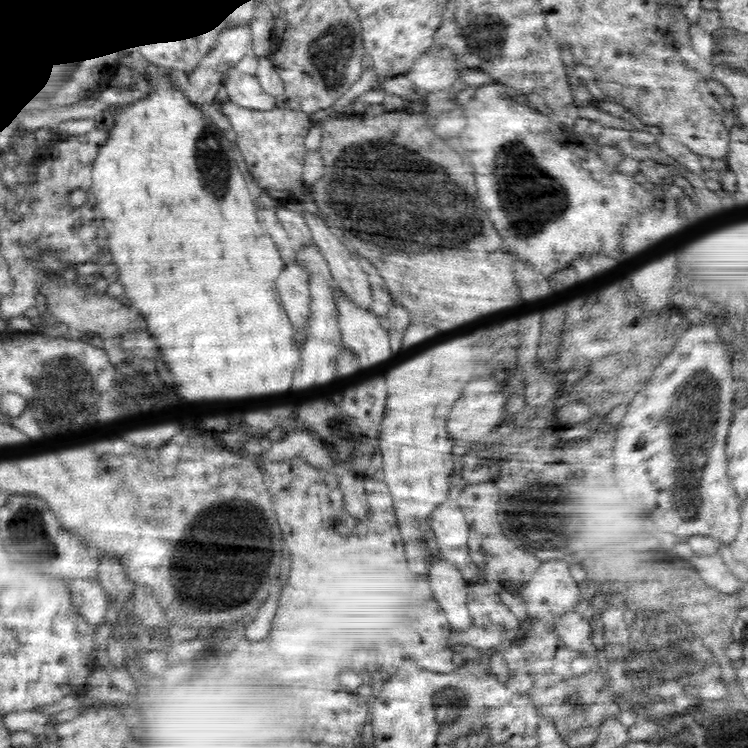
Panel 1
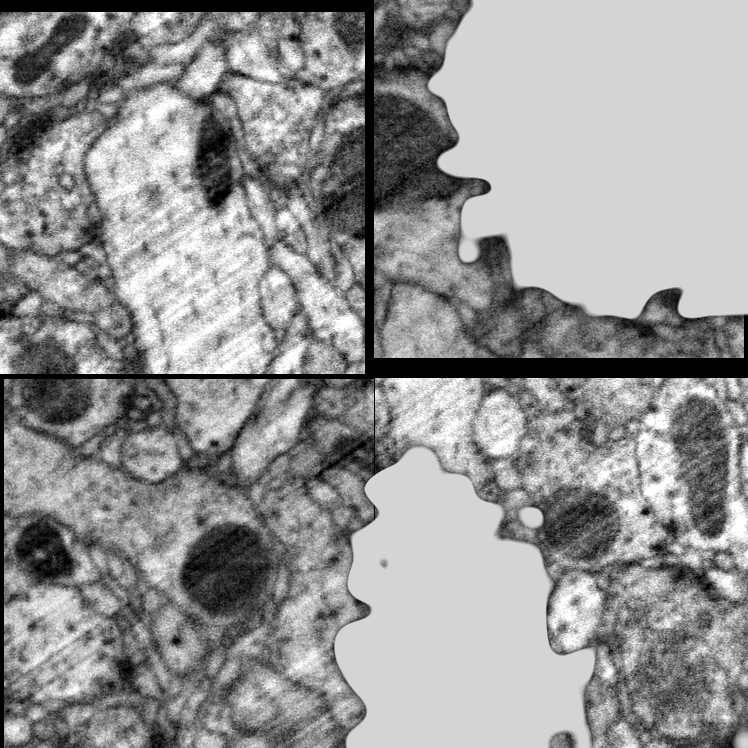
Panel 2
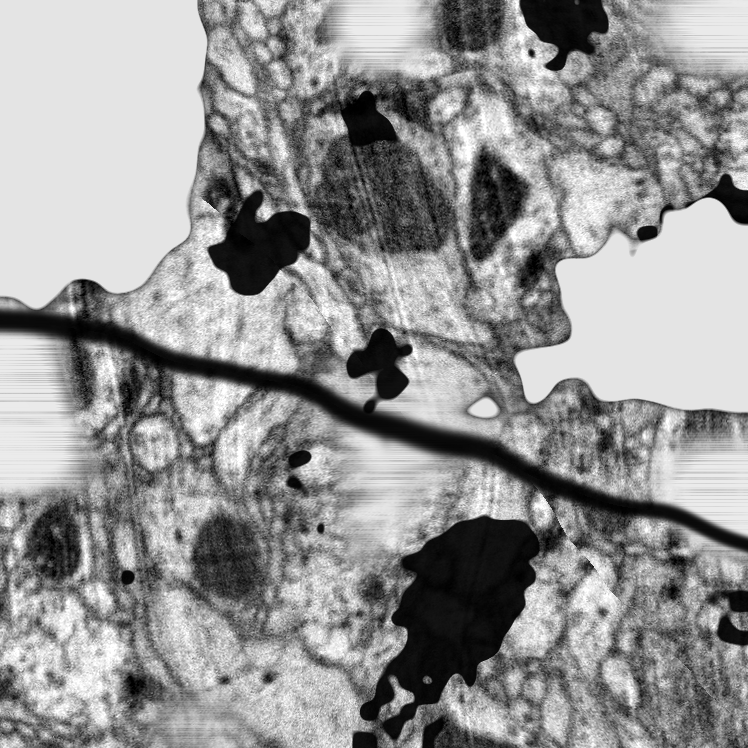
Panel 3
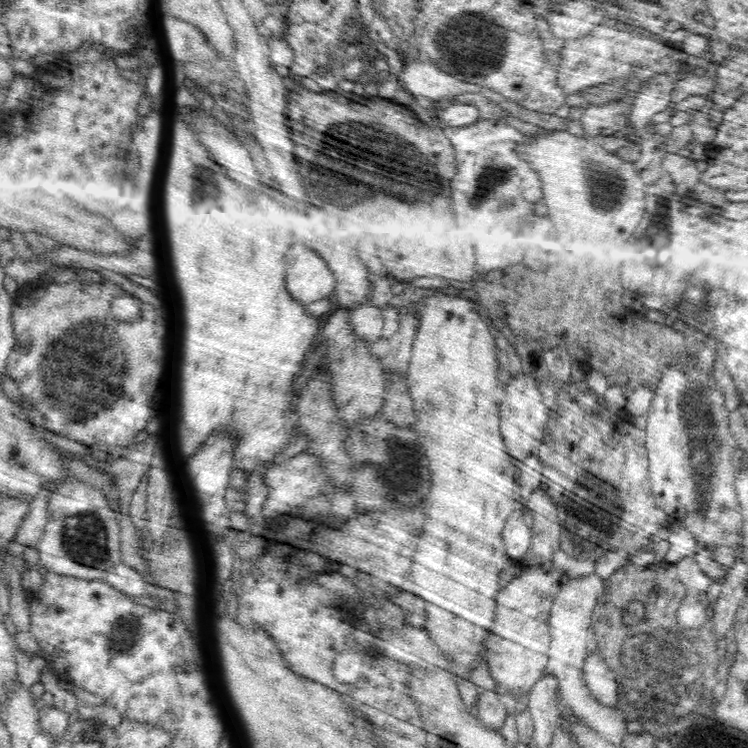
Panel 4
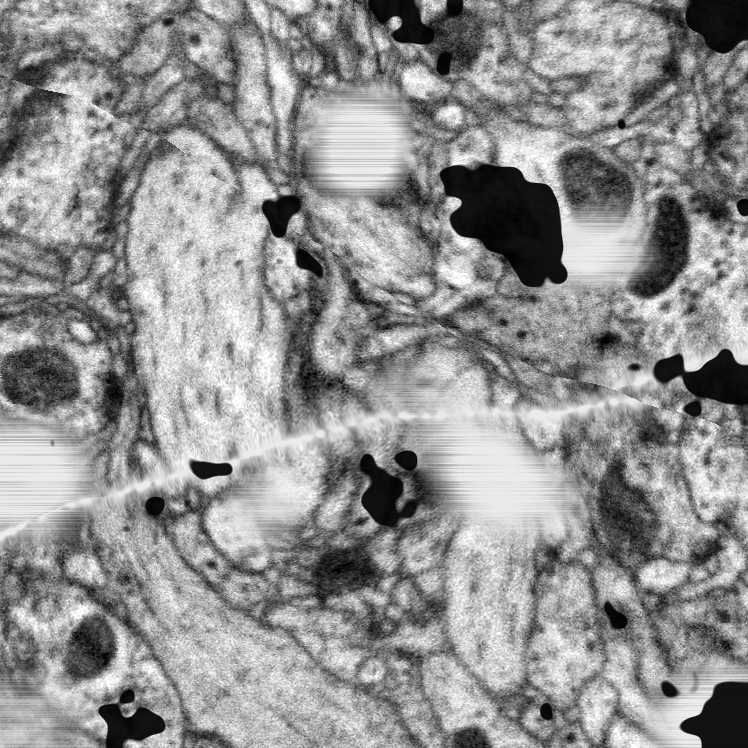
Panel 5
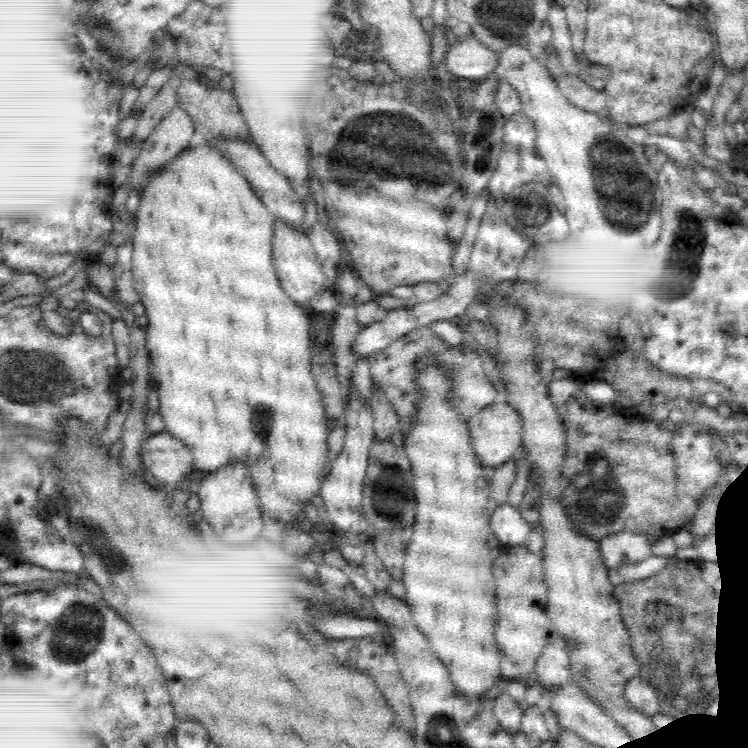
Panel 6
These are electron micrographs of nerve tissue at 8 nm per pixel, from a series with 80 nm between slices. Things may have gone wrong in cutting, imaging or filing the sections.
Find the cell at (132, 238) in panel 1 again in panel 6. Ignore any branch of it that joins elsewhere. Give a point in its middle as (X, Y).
(230, 352)

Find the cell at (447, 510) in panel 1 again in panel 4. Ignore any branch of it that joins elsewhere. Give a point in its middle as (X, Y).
(518, 540)

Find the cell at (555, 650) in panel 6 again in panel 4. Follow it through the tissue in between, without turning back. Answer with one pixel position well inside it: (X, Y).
(543, 698)

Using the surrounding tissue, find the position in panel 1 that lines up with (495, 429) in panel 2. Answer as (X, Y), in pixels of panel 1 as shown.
(469, 419)

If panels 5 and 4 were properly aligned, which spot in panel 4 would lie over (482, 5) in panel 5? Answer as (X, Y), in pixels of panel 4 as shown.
(507, 10)

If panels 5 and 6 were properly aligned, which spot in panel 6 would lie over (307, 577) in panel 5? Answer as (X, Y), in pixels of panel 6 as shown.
(296, 547)

